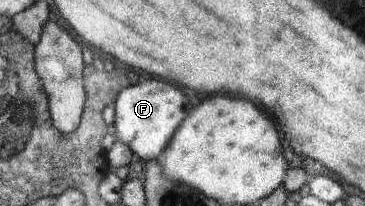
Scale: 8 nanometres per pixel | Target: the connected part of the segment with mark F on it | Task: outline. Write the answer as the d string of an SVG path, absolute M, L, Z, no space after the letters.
M152 78L138 86L128 86L119 93L115 102L114 124L117 139L146 162L158 159L166 144L171 142L174 132L179 130L184 118L190 114L190 110L192 106L188 96L168 82Z

